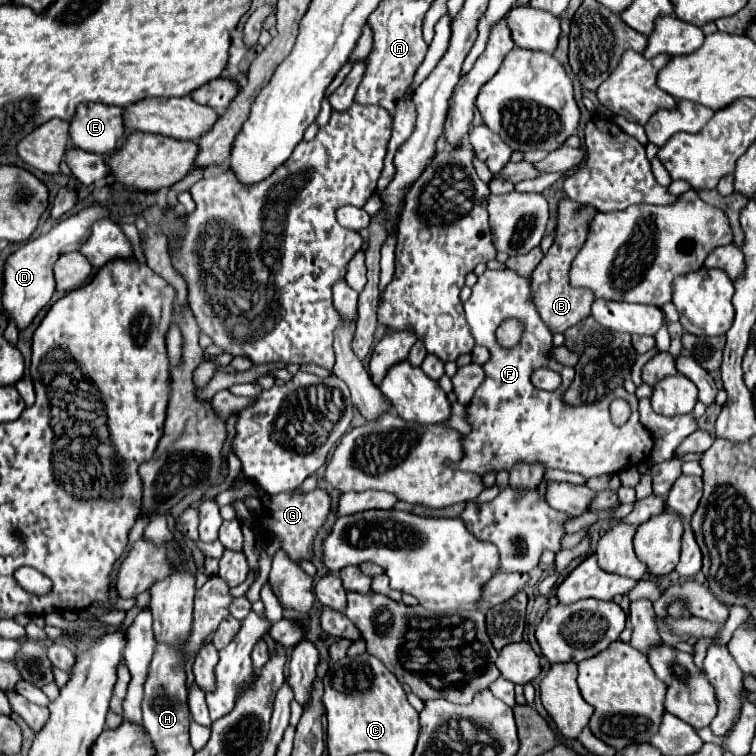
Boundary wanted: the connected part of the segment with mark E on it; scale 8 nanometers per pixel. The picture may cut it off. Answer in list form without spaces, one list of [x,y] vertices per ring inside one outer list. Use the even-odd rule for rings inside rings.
[[[88,103],[80,105],[70,123],[70,141],[90,153],[112,153],[124,137],[122,109],[114,105]]]

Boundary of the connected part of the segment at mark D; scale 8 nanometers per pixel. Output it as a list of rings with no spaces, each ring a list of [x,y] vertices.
[[[100,205],[82,209],[78,215],[72,215],[64,221],[60,221],[58,225],[54,225],[46,235],[40,235],[34,241],[28,241],[26,245],[22,245],[18,251],[14,251],[6,263],[4,263],[4,287],[2,287],[2,311],[4,317],[12,323],[16,323],[18,331],[24,331],[32,319],[36,317],[36,313],[50,301],[52,293],[54,293],[54,263],[60,255],[70,253],[70,251],[78,251],[80,245],[88,239],[90,235],[90,225],[94,221],[106,219],[108,211],[102,209]]]

